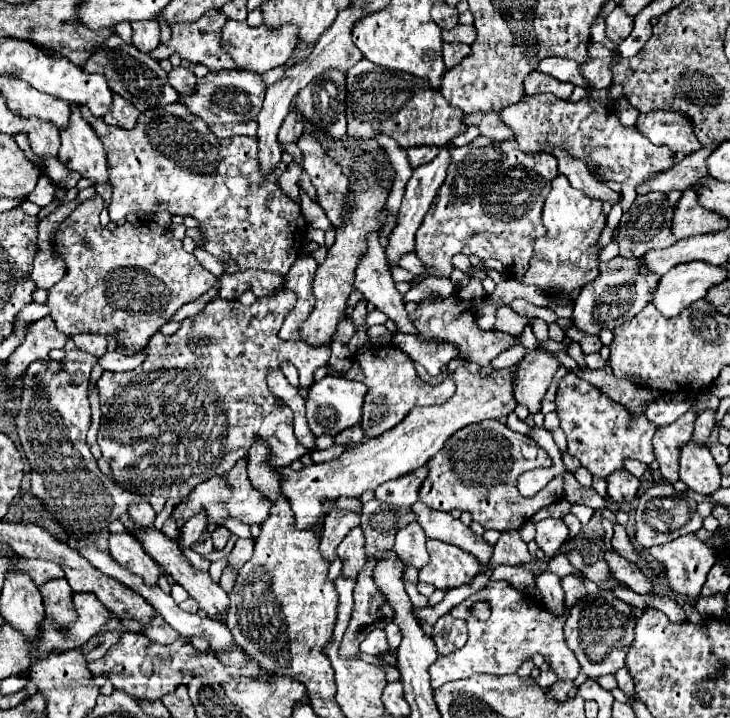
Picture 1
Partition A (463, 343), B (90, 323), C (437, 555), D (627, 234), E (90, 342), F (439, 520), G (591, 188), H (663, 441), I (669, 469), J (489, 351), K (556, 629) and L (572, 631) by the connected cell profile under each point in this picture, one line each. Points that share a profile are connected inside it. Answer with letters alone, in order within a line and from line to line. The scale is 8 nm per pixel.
A J
B
C
D
E
F
G
H I
K
L

